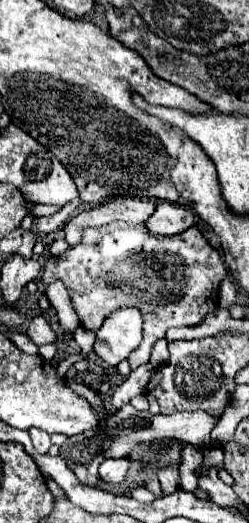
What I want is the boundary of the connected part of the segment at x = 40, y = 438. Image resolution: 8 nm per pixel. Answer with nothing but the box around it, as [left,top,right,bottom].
[29,428,51,454]

